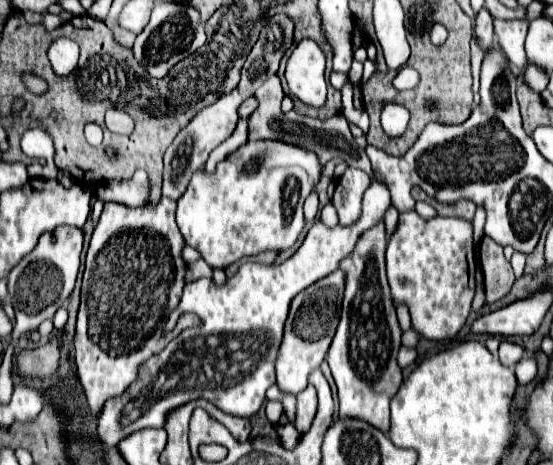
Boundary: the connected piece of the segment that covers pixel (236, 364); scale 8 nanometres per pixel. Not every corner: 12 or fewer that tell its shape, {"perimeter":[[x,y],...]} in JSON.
{"perimeter":[[373,180],[349,228],[315,222],[283,264],[189,282],[183,330],[103,404],[113,448],[197,398],[255,416],[293,296],[383,220]]}

